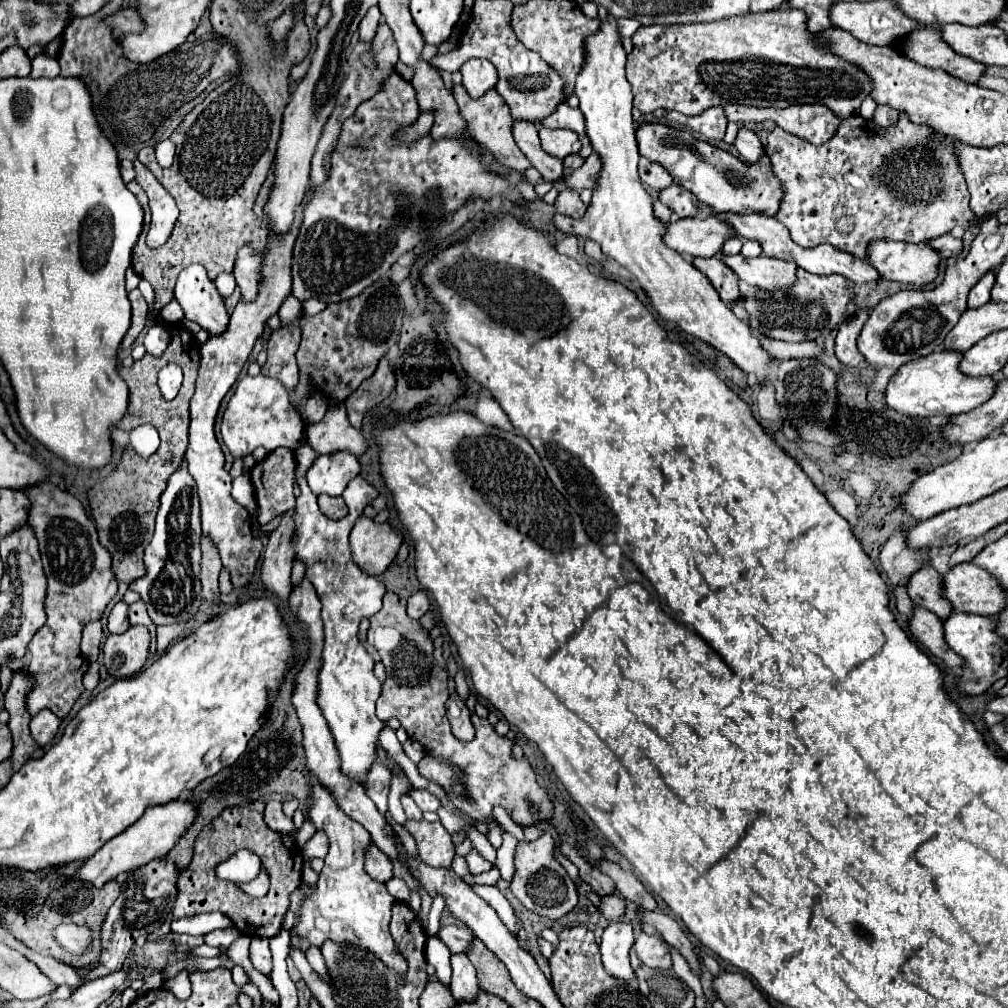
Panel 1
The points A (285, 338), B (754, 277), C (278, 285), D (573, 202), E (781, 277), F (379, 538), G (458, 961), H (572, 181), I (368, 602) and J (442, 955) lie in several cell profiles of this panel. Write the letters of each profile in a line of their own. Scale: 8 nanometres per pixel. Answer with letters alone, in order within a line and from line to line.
A
B E
C
D
F
G
H
I
J

